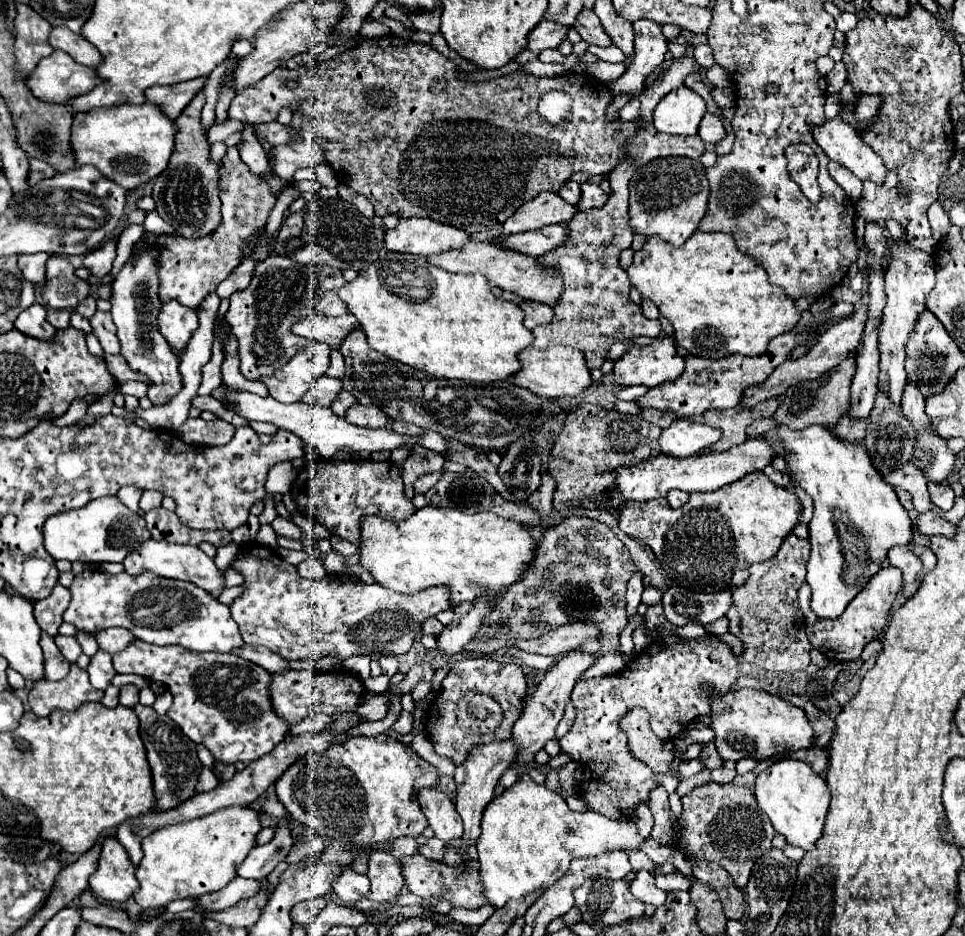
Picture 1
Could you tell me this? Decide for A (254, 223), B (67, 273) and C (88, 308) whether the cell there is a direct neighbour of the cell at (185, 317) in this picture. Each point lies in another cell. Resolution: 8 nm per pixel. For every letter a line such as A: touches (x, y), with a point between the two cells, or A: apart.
A: touches (180, 304)
B: apart
C: apart

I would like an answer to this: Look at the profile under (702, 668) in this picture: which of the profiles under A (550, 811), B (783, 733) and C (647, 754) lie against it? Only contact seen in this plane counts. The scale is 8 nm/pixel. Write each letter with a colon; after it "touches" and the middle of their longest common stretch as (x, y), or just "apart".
A: touches (608, 816)
B: touches (711, 704)
C: touches (650, 728)

